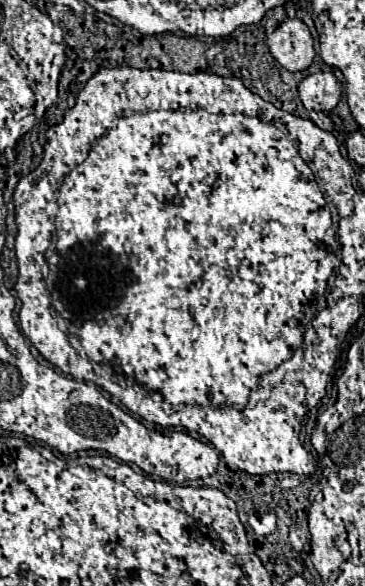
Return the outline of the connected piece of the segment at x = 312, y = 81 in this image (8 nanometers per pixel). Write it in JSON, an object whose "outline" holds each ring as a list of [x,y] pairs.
{"outline":[[[317,71],[299,83],[299,97],[307,111],[331,111],[341,99],[341,83],[331,71]]]}

